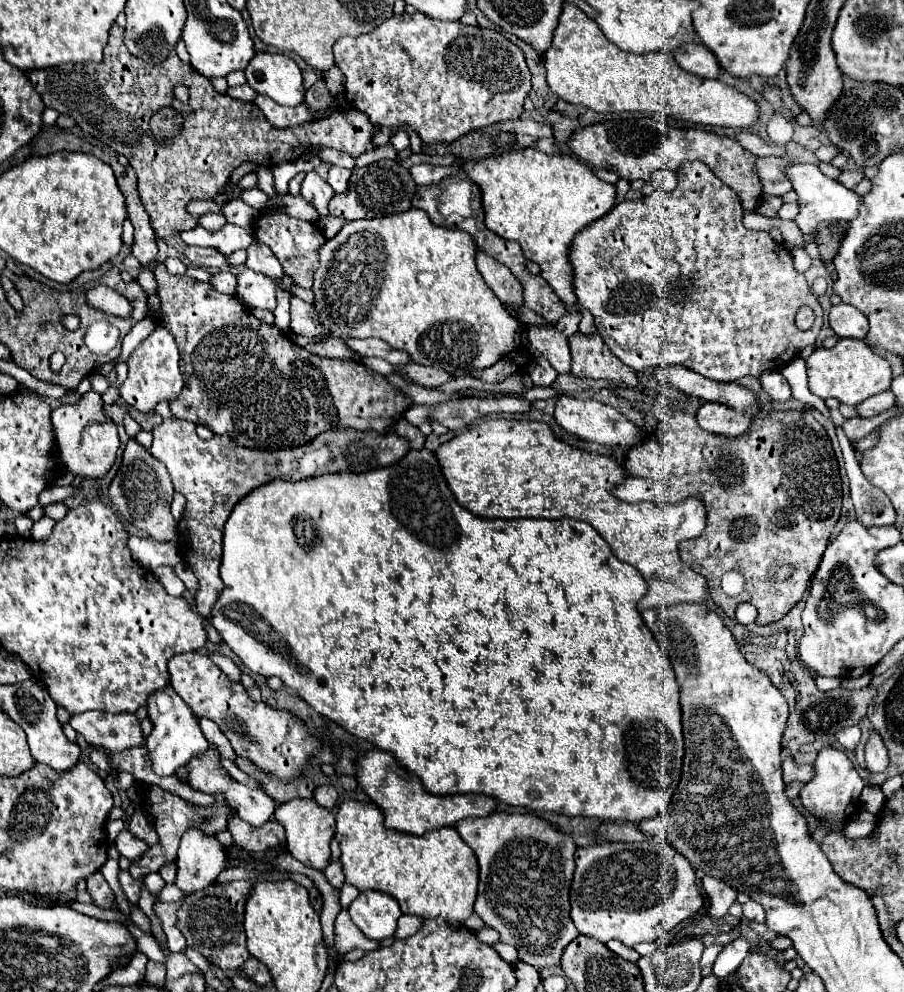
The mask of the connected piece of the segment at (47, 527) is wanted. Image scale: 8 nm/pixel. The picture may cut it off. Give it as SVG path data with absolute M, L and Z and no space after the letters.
M45 515L45 517L41 517L39 521L35 521L33 531L31 531L31 537L35 537L35 539L47 539L47 537L51 535L53 527L55 527L55 521Z

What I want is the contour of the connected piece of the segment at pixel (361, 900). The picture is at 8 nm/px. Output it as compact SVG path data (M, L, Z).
M363 891L351 903L349 915L353 923L369 937L369 939L387 939L395 935L397 919L401 917L399 903L381 891Z

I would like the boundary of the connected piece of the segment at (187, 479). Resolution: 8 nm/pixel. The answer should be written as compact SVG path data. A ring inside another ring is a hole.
M171 419L163 421L153 429L151 455L159 459L173 481L173 487L187 497L183 519L179 521L179 547L183 561L195 571L199 579L199 591L195 605L199 615L207 619L213 603L217 601L223 581L219 577L221 547L223 547L223 525L231 515L233 507L253 489L273 481L301 481L307 477L319 477L325 473L365 473L377 467L389 467L405 457L409 451L409 441L397 433L375 433L375 431L355 431L339 429L325 431L307 445L287 449L287 451L259 451L235 445L231 437L213 435L213 439L201 439L195 433L191 421Z

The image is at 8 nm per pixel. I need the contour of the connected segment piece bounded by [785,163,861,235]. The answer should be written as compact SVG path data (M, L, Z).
M789 163L785 167L785 175L789 177L793 191L797 193L797 205L799 205L799 213L795 217L795 223L799 225L799 229L809 235L815 231L819 221L853 221L859 213L859 205L861 205L861 197L855 195L851 189L843 187L839 181L825 177L817 165L809 165L809 163Z

